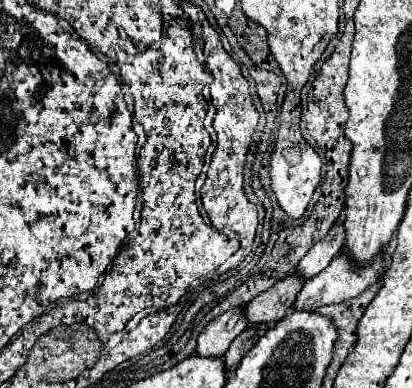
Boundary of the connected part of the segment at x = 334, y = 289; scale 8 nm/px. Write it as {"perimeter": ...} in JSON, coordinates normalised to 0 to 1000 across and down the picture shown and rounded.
{"perimeter":[[[823,652],[823,657],[803,673],[803,683],[799,683],[794,693],[784,693],[784,698],[779,698],[774,709],[765,709],[760,719],[745,719],[745,724],[740,724],[735,745],[726,750],[726,760],[721,760],[716,781],[711,781],[711,796],[721,796],[721,802],[765,802],[765,796],[774,796],[774,791],[784,791],[784,786],[833,781],[833,776],[842,776],[842,771],[857,771],[857,765],[876,760],[900,729],[915,724],[915,698],[925,693],[925,683],[930,683],[930,657],[920,657],[920,662],[910,668],[910,678],[886,693],[886,688],[862,688],[833,652]]]}

